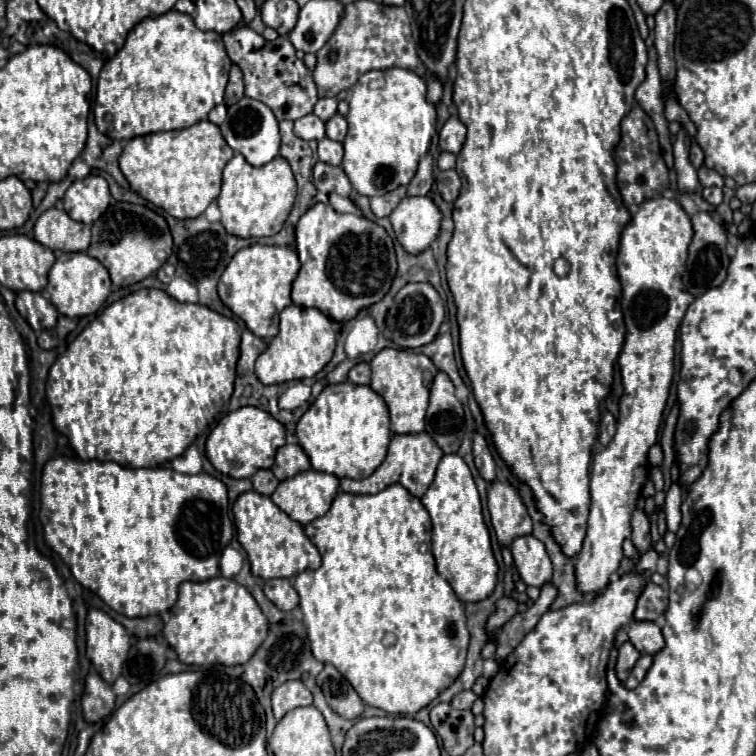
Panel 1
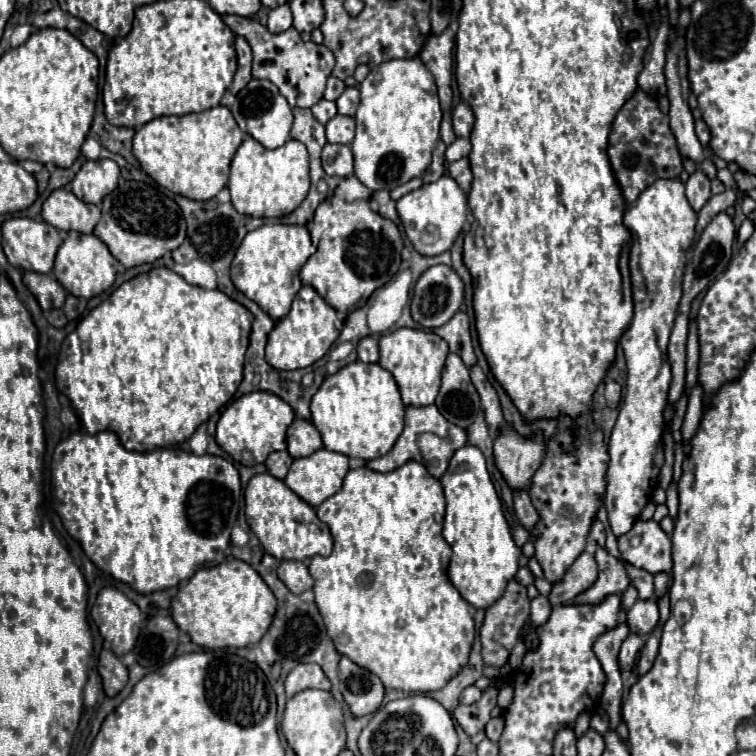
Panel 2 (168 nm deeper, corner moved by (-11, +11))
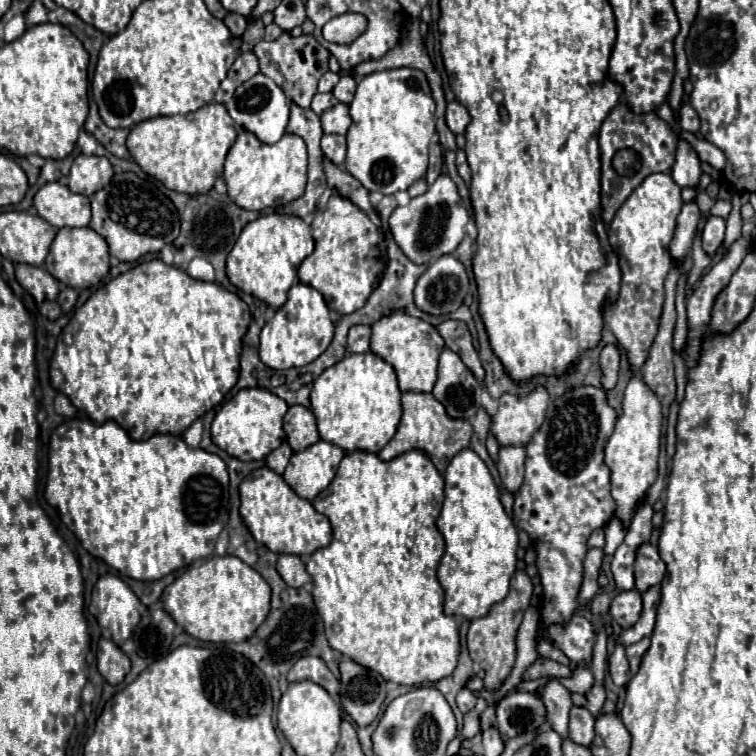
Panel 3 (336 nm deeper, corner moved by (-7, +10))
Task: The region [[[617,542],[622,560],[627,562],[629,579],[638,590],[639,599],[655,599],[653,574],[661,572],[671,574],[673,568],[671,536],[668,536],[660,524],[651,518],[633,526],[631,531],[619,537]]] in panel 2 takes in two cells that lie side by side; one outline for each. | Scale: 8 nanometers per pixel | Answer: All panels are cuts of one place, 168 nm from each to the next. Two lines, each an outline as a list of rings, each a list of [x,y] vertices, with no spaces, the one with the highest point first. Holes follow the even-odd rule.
[[[653,518],[633,526],[631,531],[619,537],[617,542],[622,560],[627,564],[644,569],[650,574],[671,574],[671,536],[668,536]]]
[[[627,564],[627,573],[629,575],[629,579],[638,590],[639,599],[655,599],[653,574],[648,573],[648,571],[644,571],[644,569],[633,567],[630,564]]]

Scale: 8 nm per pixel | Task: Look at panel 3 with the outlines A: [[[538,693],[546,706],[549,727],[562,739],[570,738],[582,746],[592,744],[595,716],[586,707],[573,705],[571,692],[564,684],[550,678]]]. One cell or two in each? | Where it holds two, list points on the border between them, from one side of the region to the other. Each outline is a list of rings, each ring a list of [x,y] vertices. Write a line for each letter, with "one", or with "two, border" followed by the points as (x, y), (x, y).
A: two, border (572, 704), (567, 722), (567, 735), (569, 737)

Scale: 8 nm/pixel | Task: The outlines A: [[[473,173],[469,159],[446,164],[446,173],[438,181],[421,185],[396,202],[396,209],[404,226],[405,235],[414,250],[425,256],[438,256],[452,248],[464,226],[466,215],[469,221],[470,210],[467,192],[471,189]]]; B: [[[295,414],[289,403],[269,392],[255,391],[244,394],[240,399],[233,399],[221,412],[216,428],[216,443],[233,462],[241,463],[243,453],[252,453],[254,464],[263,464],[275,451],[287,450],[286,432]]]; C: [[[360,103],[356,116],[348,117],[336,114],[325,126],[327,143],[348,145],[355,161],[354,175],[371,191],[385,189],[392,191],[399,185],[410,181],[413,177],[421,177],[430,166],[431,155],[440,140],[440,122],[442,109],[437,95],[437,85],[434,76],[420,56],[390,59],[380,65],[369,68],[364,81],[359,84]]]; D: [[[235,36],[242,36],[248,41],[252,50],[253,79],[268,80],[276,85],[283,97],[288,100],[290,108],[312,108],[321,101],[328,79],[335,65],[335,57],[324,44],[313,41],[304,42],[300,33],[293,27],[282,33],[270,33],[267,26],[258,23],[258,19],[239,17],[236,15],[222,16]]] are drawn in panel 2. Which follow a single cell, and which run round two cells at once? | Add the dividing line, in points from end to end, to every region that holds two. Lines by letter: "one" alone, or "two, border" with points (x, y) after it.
A: two, border (445, 173), (456, 183), (466, 194)
B: one
C: two, border (353, 117), (354, 136), (348, 145)
D: one

